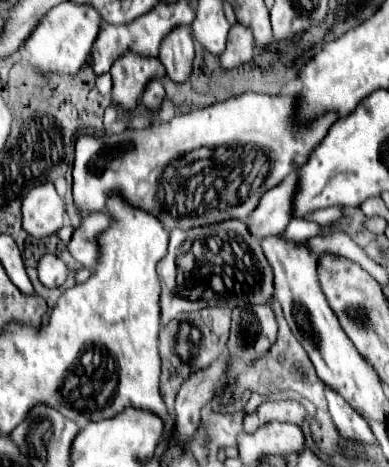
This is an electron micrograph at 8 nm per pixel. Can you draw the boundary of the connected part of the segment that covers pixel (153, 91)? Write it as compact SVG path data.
M151 80L151 82L149 82L149 88L145 88L145 94L143 94L141 98L143 98L143 102L145 102L149 108L159 108L163 96L165 96L165 90L163 90L161 82L159 82L159 80Z

